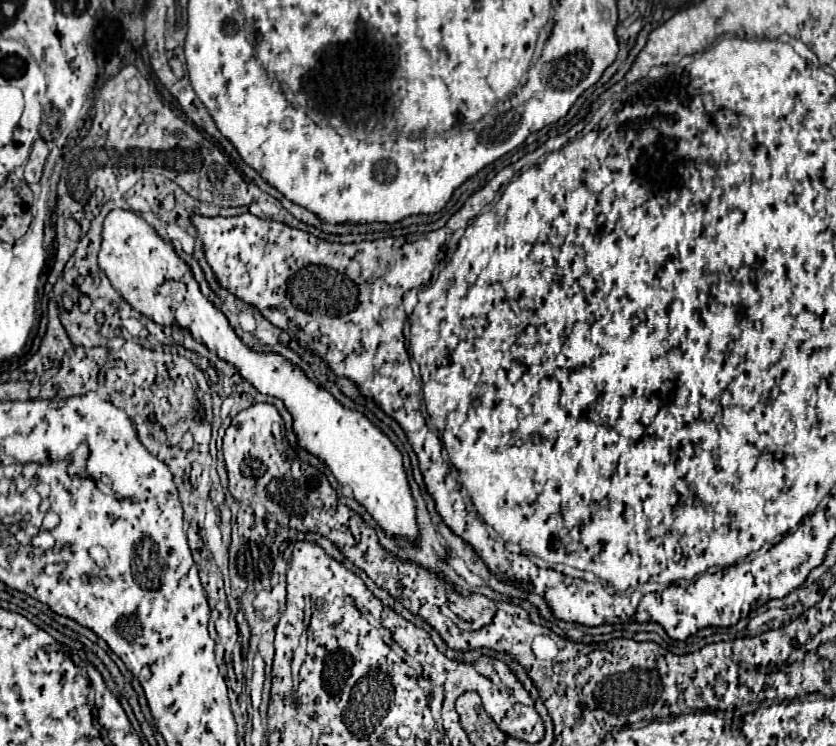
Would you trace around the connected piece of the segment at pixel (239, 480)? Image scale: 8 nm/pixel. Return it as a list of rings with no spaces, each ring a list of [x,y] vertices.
[[[254,403],[240,411],[226,429],[222,451],[232,495],[254,495],[258,487],[266,487],[266,483],[274,483],[274,479],[282,479],[282,475],[286,475],[286,451],[276,449],[272,435],[274,421],[282,421],[274,405]]]

